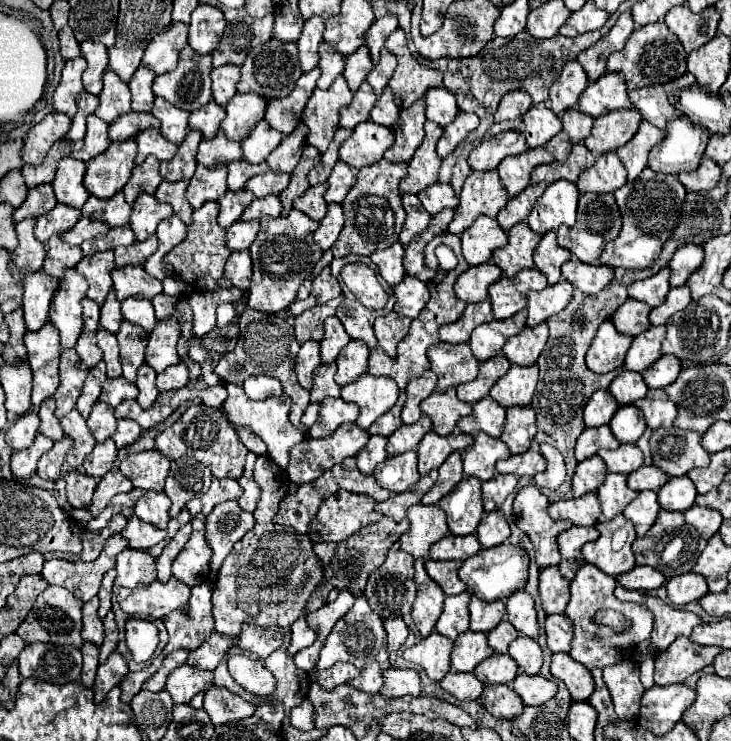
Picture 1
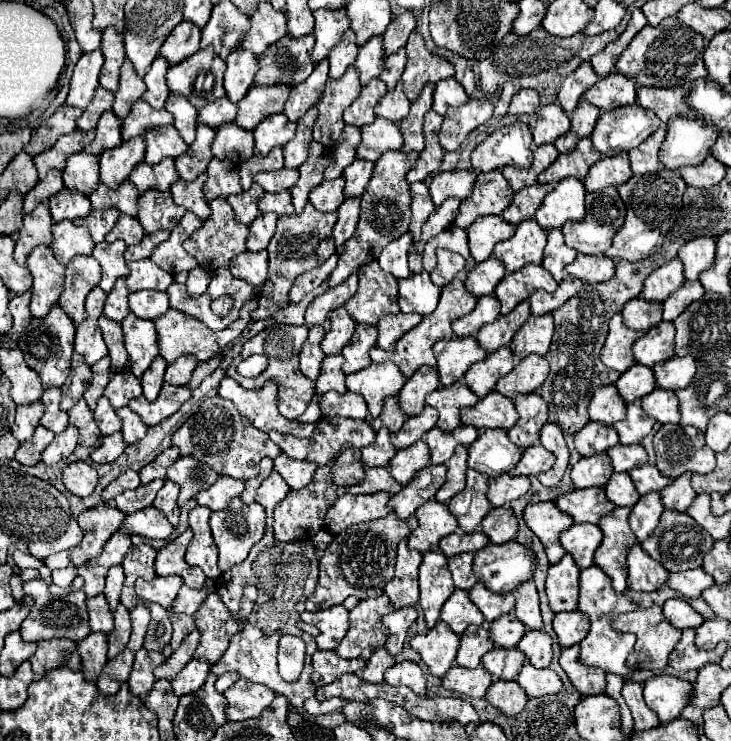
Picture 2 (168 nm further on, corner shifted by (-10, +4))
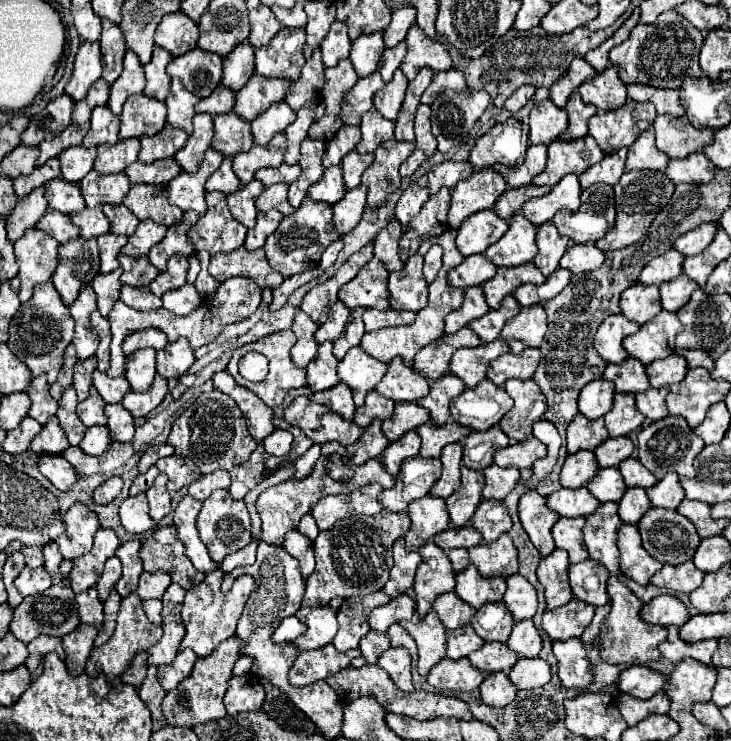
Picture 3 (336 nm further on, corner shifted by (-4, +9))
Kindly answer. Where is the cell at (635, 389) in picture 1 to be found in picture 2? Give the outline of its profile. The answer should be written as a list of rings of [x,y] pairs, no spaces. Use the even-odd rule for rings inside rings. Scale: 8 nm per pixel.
[[[634,364],[630,370],[626,370],[616,380],[616,388],[618,388],[618,392],[622,394],[622,398],[626,402],[634,402],[634,400],[642,398],[644,394],[648,394],[648,392],[652,392],[656,388],[654,372],[648,366]]]

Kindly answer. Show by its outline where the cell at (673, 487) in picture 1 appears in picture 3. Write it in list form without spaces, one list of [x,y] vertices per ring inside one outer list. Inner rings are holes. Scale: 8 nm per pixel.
[[[666,473],[666,477],[660,479],[646,493],[650,497],[652,507],[662,507],[662,509],[676,509],[684,499],[684,489],[680,485],[678,473]]]

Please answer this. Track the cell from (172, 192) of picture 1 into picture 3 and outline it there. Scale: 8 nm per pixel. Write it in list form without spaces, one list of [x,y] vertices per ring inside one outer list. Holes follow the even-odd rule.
[[[212,147],[206,151],[206,157],[200,165],[200,169],[196,173],[180,173],[178,177],[174,177],[174,181],[170,181],[166,185],[168,189],[168,201],[176,207],[180,207],[182,211],[198,211],[200,215],[206,211],[206,191],[204,191],[204,183],[206,179],[220,167],[224,155],[220,155],[218,151],[214,151]]]

